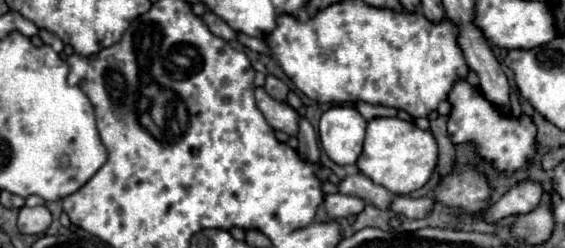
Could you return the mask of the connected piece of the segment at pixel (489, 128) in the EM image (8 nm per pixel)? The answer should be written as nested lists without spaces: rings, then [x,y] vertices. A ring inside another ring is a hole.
[[[456,82],[448,100],[452,104],[452,114],[448,116],[448,136],[454,144],[476,142],[480,156],[504,172],[514,172],[528,166],[530,158],[536,154],[536,126],[528,116],[516,120],[510,114],[502,114],[468,82]]]

